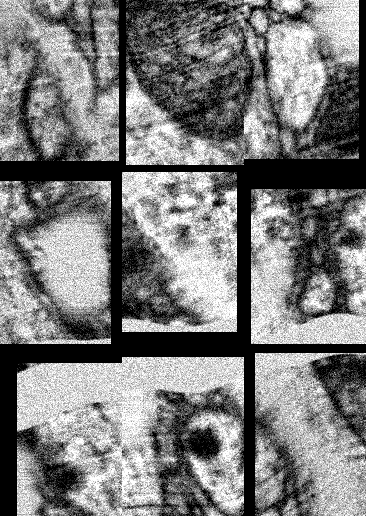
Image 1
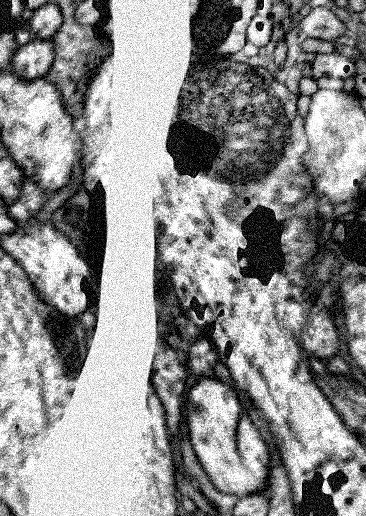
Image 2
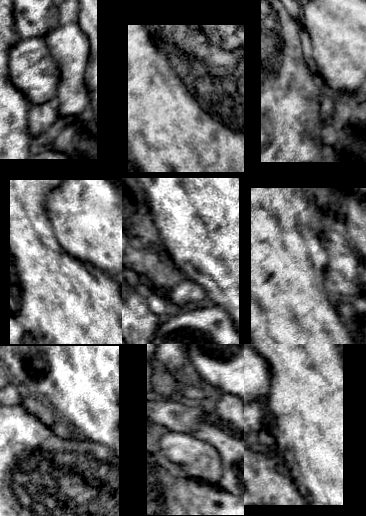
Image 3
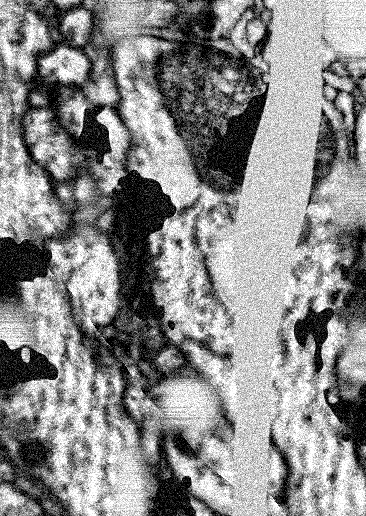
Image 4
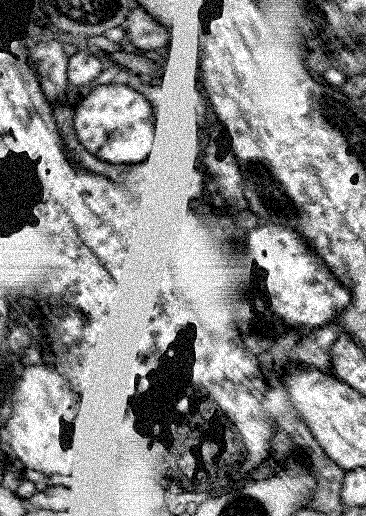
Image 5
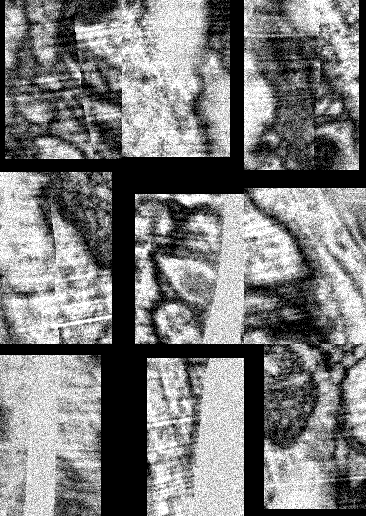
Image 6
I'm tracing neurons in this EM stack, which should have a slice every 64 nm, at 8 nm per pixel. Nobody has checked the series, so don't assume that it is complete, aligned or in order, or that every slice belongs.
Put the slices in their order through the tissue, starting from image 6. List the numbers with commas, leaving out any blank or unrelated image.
6, 3, 4, 1, 2, 5

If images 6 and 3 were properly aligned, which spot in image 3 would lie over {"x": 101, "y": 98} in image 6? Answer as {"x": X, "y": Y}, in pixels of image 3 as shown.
{"x": 243, "y": 440}

